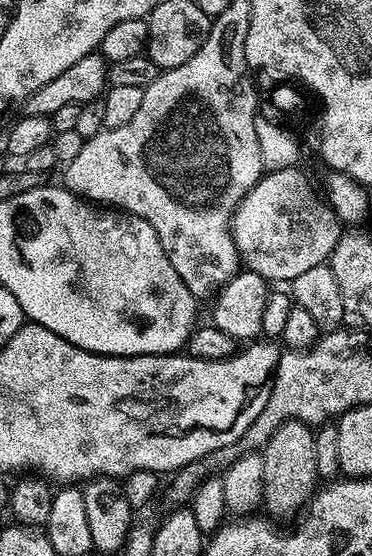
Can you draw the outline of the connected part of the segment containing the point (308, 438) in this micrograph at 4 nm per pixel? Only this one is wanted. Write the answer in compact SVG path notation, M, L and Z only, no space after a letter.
M299 420L283 421L269 442L263 445L261 455L265 462L262 507L266 515L279 522L284 522L290 516L298 517L315 495L317 481L320 479L317 474L317 446L312 425L303 424Z

